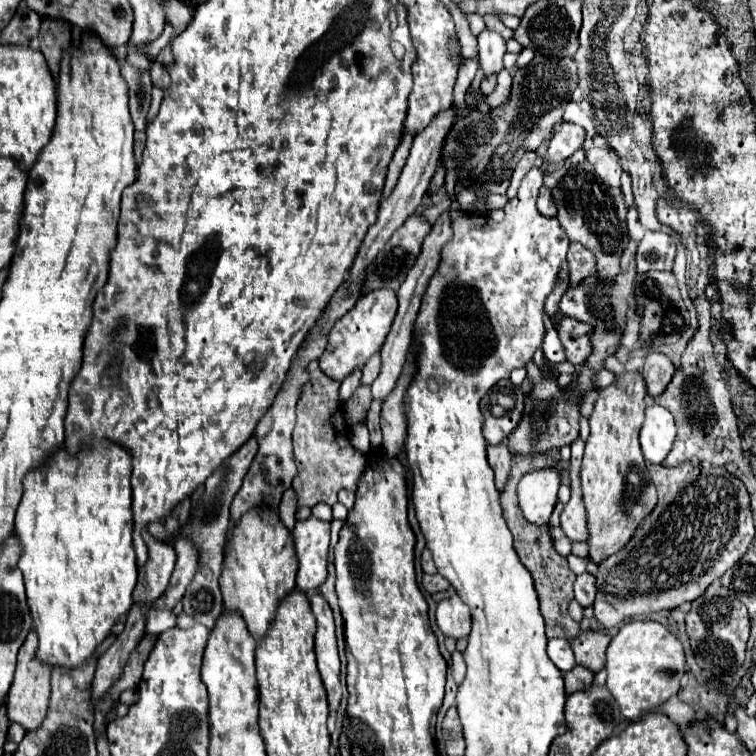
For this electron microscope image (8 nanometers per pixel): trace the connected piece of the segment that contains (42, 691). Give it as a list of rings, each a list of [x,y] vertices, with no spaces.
[[[32,629],[24,641],[24,645],[18,651],[18,667],[14,673],[14,681],[12,687],[8,691],[8,719],[12,723],[22,723],[28,731],[40,727],[40,723],[44,721],[46,709],[48,709],[48,701],[50,701],[50,665],[42,663],[36,657],[38,651],[38,637],[36,631]]]

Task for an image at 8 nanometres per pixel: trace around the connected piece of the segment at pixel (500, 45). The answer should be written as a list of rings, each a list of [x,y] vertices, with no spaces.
[[[486,29],[478,35],[478,59],[480,59],[480,69],[482,73],[488,75],[498,75],[504,65],[502,57],[506,53],[506,41],[498,33]]]

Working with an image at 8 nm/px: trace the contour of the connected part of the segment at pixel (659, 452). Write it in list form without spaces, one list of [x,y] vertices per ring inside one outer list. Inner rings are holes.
[[[650,405],[640,429],[640,443],[648,463],[662,463],[676,437],[674,417],[662,405]]]

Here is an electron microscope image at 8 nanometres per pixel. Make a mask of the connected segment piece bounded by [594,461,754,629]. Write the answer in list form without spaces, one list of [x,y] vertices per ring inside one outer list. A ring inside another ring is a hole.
[[[680,463],[676,467],[664,467],[664,465],[650,465],[650,477],[652,477],[652,483],[656,485],[658,489],[658,505],[654,507],[652,515],[648,515],[640,527],[636,529],[636,533],[632,535],[632,539],[618,551],[614,553],[612,557],[608,557],[606,561],[600,563],[600,569],[598,569],[598,575],[596,575],[596,587],[598,587],[598,593],[596,593],[596,601],[594,601],[594,615],[598,619],[598,623],[604,627],[604,629],[610,629],[610,627],[616,627],[624,621],[628,621],[632,615],[648,615],[648,613],[656,613],[656,611],[664,611],[664,609],[676,609],[680,607],[682,603],[686,601],[694,601],[698,599],[706,587],[714,581],[714,579],[720,579],[744,553],[746,549],[750,547],[752,539],[754,539],[754,521],[752,521],[752,513],[750,513],[750,497],[748,497],[748,491],[744,487],[744,483],[734,477],[732,473],[728,473],[724,467],[710,467],[710,469],[704,469],[704,467],[694,467],[692,463]],[[704,501],[714,501],[714,507],[704,507]]]

